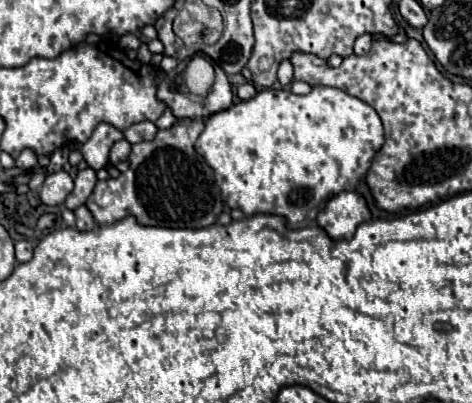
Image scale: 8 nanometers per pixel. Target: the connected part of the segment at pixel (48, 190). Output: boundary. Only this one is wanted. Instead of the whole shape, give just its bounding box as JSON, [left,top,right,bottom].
[40,170,74,206]

